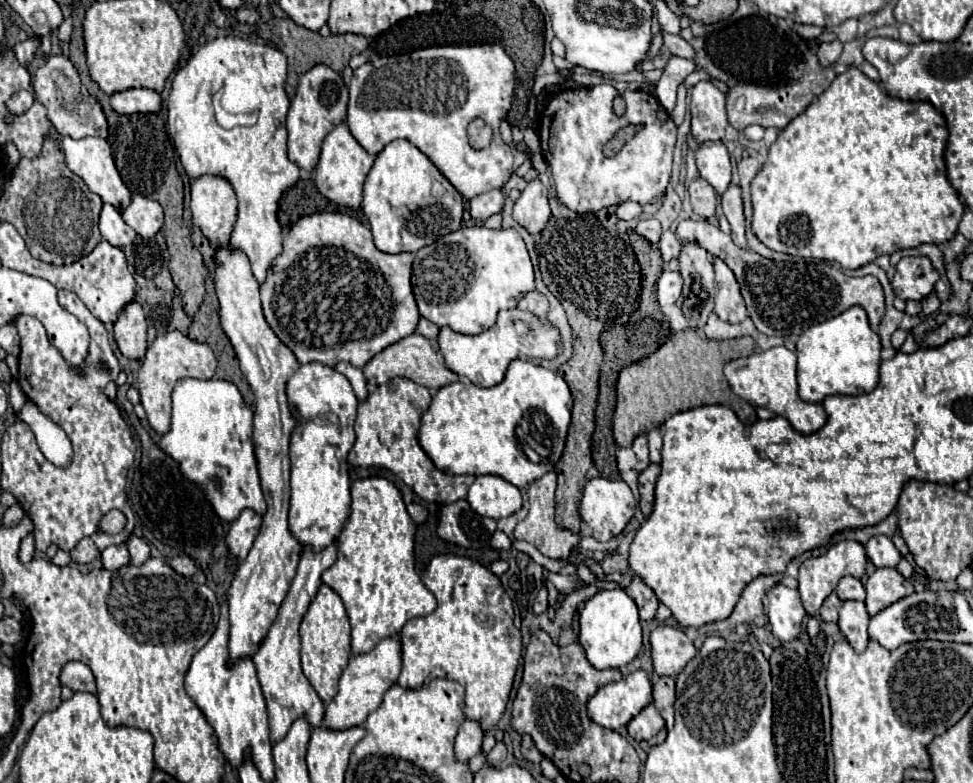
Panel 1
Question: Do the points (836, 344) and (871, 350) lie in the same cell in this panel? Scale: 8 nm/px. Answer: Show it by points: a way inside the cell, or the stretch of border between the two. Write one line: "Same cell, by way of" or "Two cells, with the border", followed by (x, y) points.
Same cell, by way of (854, 353)

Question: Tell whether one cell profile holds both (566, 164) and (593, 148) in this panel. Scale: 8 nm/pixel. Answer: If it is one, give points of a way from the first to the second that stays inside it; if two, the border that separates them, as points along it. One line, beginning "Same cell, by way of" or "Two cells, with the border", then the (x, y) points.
Same cell, by way of (574, 146)

